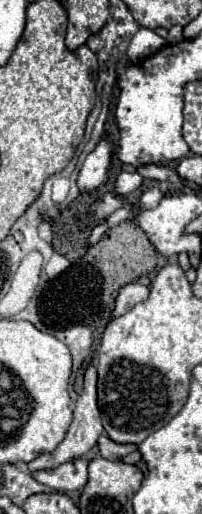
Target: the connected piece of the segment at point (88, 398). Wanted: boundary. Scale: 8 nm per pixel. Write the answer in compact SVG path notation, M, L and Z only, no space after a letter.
M89 364L85 368L85 384L83 384L83 392L79 396L79 400L75 402L75 410L73 410L73 422L69 426L69 432L65 436L65 440L53 450L53 452L47 452L47 454L41 454L39 458L35 458L33 462L29 462L29 472L35 472L35 470L45 470L45 468L55 468L63 462L69 462L73 458L79 458L83 456L85 452L89 452L99 434L103 432L103 424L101 424L101 414L99 414L99 406L97 406L97 368L93 364Z

